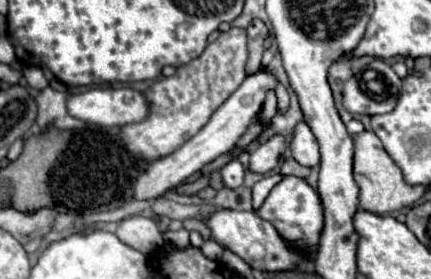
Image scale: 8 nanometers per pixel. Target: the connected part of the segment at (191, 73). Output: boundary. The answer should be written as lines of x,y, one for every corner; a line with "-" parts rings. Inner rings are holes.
232,27
226,33
210,43
204,53
190,63
176,69
176,75
164,77
156,81
152,87
144,91
146,99
150,101
150,115
148,119
132,125
124,125
120,129
120,137
130,153
138,153
146,161
160,159
182,147
208,119
212,113
230,97
232,91
240,87
246,79
246,61
248,61
248,37
246,29

